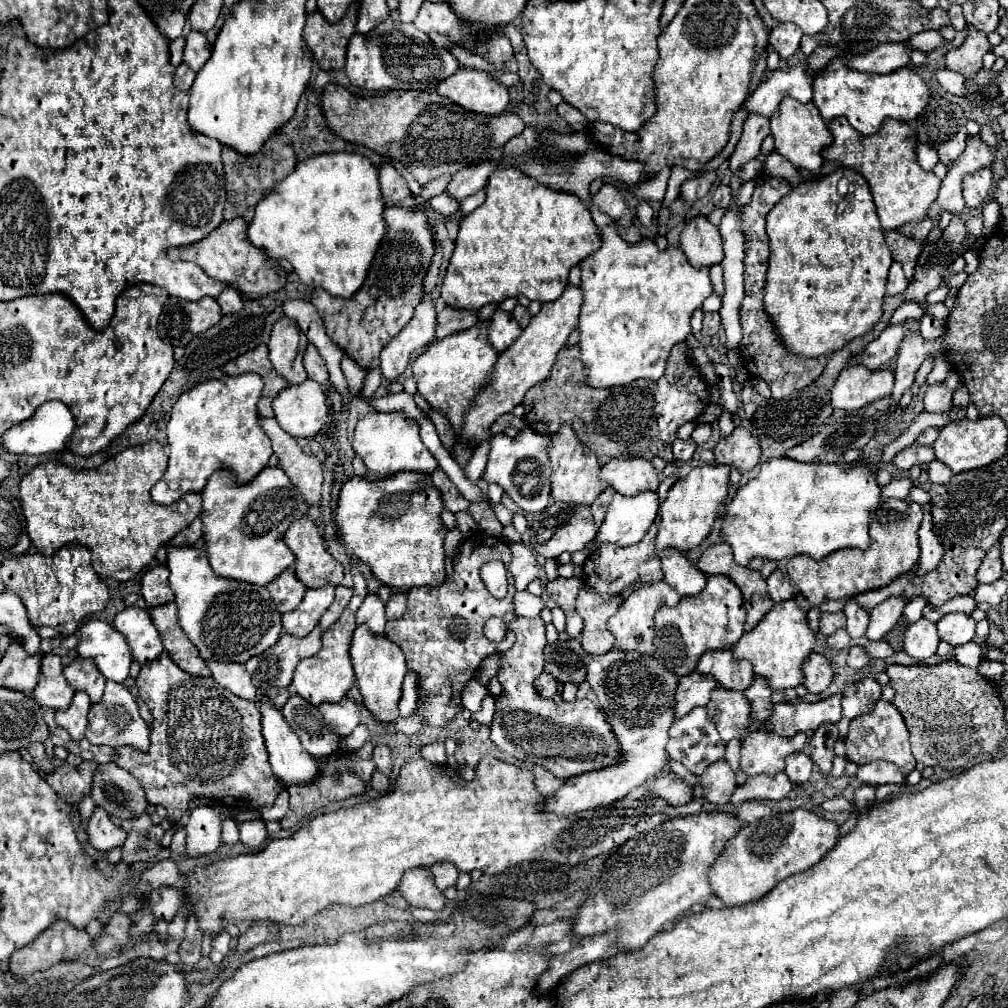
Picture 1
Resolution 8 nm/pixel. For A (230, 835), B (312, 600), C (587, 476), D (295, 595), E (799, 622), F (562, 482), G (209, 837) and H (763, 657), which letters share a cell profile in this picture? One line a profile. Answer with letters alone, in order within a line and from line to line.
A
B
C F
D
E H
G

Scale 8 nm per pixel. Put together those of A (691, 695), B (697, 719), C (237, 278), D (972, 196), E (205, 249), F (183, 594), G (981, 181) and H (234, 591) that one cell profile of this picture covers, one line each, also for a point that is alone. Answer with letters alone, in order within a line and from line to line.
A
B
C E
D G
F H

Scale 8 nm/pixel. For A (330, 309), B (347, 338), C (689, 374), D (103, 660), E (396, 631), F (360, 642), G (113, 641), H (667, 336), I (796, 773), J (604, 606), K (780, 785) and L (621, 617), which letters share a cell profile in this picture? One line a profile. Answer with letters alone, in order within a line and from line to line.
A B
C
D G
E
F
H
I
J
K
L

